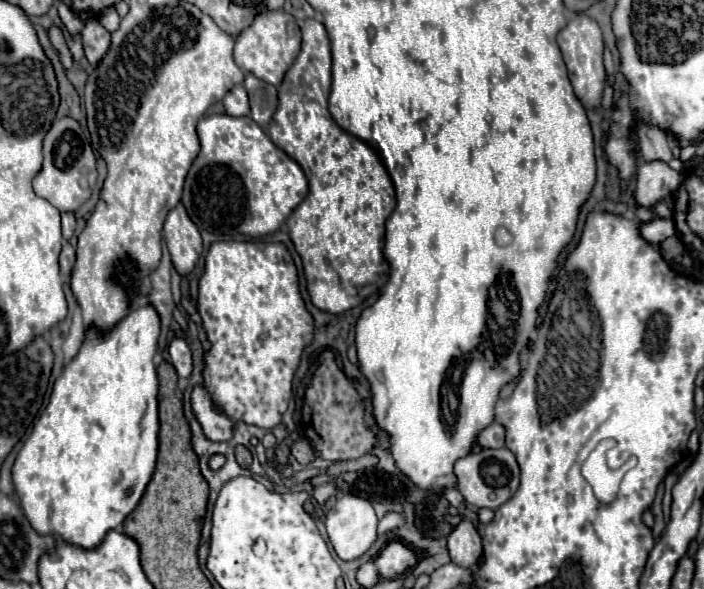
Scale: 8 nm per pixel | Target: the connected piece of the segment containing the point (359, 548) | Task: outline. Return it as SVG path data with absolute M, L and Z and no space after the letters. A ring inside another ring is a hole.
M343 494L325 514L329 542L341 560L361 558L377 538L377 516L365 498Z

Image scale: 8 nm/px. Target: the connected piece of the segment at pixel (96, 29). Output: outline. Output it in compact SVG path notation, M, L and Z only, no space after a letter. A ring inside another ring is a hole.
M89 20L85 24L85 30L83 30L81 38L83 38L85 58L87 58L89 66L93 68L93 66L97 66L97 62L101 62L101 58L105 58L105 54L109 50L111 34L97 20Z

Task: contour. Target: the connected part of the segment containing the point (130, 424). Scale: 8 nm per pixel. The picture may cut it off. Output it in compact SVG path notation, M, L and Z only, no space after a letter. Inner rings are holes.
M139 284L137 286L137 296L133 298L133 310L107 334L101 334L97 330L89 330L85 334L83 346L79 350L79 354L65 366L63 374L55 380L53 392L51 392L51 400L45 408L45 412L41 414L41 418L37 420L31 436L27 438L27 442L23 444L21 452L17 454L17 460L13 464L13 486L17 490L21 508L25 510L25 518L29 518L29 524L33 526L33 530L37 530L37 534L53 534L55 538L63 538L67 544L73 544L77 548L83 550L95 550L107 532L115 530L121 526L121 522L127 518L127 514L133 512L133 508L137 506L139 498L145 492L145 486L151 480L153 468L155 468L155 460L157 460L157 432L159 432L159 418L157 418L157 370L153 364L153 356L157 352L157 338L159 338L159 316L153 310L153 306L149 304L149 300L145 296L141 296L139 292Z

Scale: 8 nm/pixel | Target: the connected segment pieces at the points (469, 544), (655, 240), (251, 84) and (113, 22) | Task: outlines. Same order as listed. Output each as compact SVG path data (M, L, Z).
M463 518L447 536L447 550L451 556L451 562L471 568L477 564L481 556L481 536L477 534L471 520Z
M653 214L653 220L639 224L639 234L641 234L641 238L645 242L649 242L653 246L659 246L661 242L665 242L671 236L679 236L673 218L671 216L669 218L661 218L657 214Z
M247 74L245 82L243 82L247 94L249 94L249 102L251 102L251 118L259 124L259 126L267 126L271 116L277 110L277 88L273 84L263 82L261 78Z
M107 8L107 10L103 10L101 16L99 16L99 22L101 22L109 32L117 30L117 26L119 26L119 16L117 16L115 8Z

